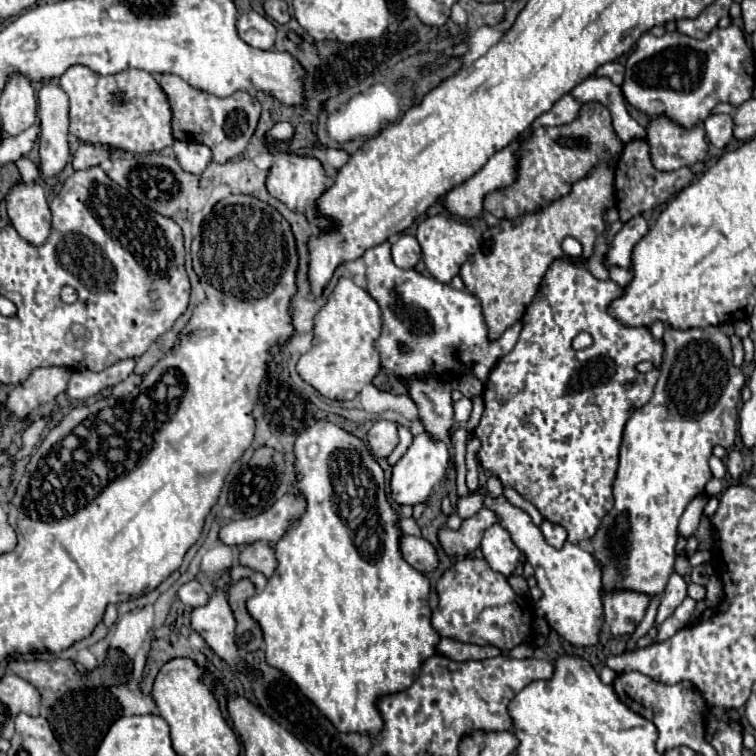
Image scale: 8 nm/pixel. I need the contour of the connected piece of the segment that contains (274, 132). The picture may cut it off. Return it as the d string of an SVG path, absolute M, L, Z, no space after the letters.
M276 123L276 125L270 129L268 139L282 139L282 141L286 141L286 139L292 137L292 133L294 133L294 129L292 129L290 123Z

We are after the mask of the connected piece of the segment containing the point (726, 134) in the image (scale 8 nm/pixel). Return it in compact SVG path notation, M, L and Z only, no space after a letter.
M710 115L706 121L706 139L714 147L726 147L726 143L732 139L732 127L734 121L730 115Z

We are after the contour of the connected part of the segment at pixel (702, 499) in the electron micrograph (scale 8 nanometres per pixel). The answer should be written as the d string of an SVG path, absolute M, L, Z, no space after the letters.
M702 493L686 507L686 511L680 519L680 525L678 525L678 535L688 539L696 533L696 525L700 525L700 517L702 517L702 511L704 511L706 503L708 503L708 495Z

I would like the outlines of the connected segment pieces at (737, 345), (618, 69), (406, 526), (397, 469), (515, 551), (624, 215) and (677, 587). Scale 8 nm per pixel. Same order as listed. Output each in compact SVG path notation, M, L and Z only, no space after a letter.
M732 335L732 349L734 349L734 365L742 367L742 363L744 363L744 347L742 347L742 339L738 335Z
M606 63L606 65L602 65L602 67L596 71L596 75L610 77L616 85L622 85L622 81L624 81L624 67L622 67L620 63Z
M401 518L398 522L398 527L402 532L408 535L421 536L421 530L413 518Z
M422 431L420 435L416 435L412 445L408 447L408 451L394 465L392 481L390 481L392 499L398 505L418 505L418 503L424 503L430 497L432 487L442 481L442 477L444 477L444 473L448 469L448 461L450 461L450 445L446 441L432 439L432 435L428 431Z
M500 523L486 529L480 549L488 565L494 571L504 573L504 577L510 577L522 559L522 553L518 545L512 541L512 535Z
M634 139L626 143L616 163L616 179L614 179L614 195L616 195L616 209L620 213L620 221L626 223L636 215L666 203L670 197L674 197L680 189L684 189L692 181L694 181L694 173L688 167L670 171L670 173L656 171L650 163L650 147L644 139Z
M672 573L670 581L664 589L664 599L658 607L658 615L656 615L656 623L662 623L666 617L670 617L674 613L674 609L686 599L686 581L678 575Z

